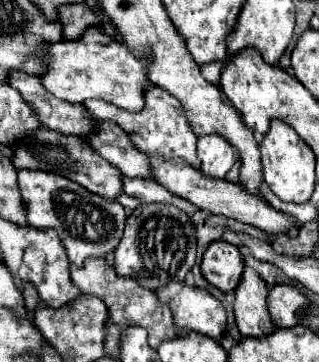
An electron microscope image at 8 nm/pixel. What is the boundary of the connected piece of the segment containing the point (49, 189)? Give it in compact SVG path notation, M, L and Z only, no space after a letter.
M22 169L22 171L18 171L18 187L20 187L24 207L26 207L28 225L32 225L36 229L48 229L48 227L56 229L58 237L66 249L66 255L74 265L82 267L84 259L88 259L88 257L106 257L106 253L114 251L118 241L122 239L122 231L124 231L124 223L126 223L126 211L118 201L106 201L104 197L98 197L96 193L82 189L82 185L78 185L76 181L70 181L70 179L60 177L58 173L50 173L50 171Z

